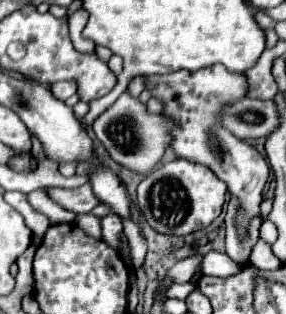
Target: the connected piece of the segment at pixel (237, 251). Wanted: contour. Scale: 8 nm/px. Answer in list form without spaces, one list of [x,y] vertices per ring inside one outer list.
[[[232,198],[230,200],[230,206],[228,206],[228,214],[226,214],[226,254],[232,258],[232,260],[238,260],[238,262],[242,262],[242,264],[246,264],[248,262],[248,256],[250,256],[250,250],[252,250],[252,246],[256,244],[256,240],[258,240],[258,228],[260,228],[260,218],[254,218],[252,222],[250,222],[250,232],[248,232],[248,238],[246,238],[246,242],[242,244],[240,240],[238,240],[238,232],[236,232],[236,228],[234,228],[234,214],[236,214],[236,210],[238,210],[238,202],[236,202],[236,198]]]

